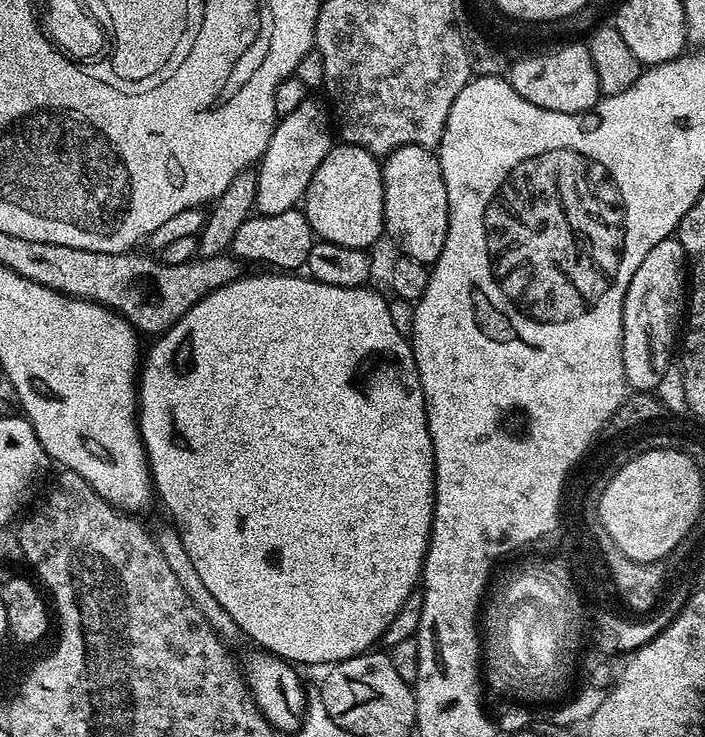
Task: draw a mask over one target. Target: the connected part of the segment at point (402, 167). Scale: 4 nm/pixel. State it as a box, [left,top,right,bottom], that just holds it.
[383,146,448,266]

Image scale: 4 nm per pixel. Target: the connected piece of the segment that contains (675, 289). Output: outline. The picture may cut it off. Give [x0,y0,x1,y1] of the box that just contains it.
[622,239,686,390]

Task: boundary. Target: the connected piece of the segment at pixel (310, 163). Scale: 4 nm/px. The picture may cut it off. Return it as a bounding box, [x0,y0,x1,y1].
[255,94,334,215]

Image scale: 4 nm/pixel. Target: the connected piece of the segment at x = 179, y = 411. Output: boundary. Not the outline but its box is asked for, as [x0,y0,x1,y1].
[138,270,436,666]

